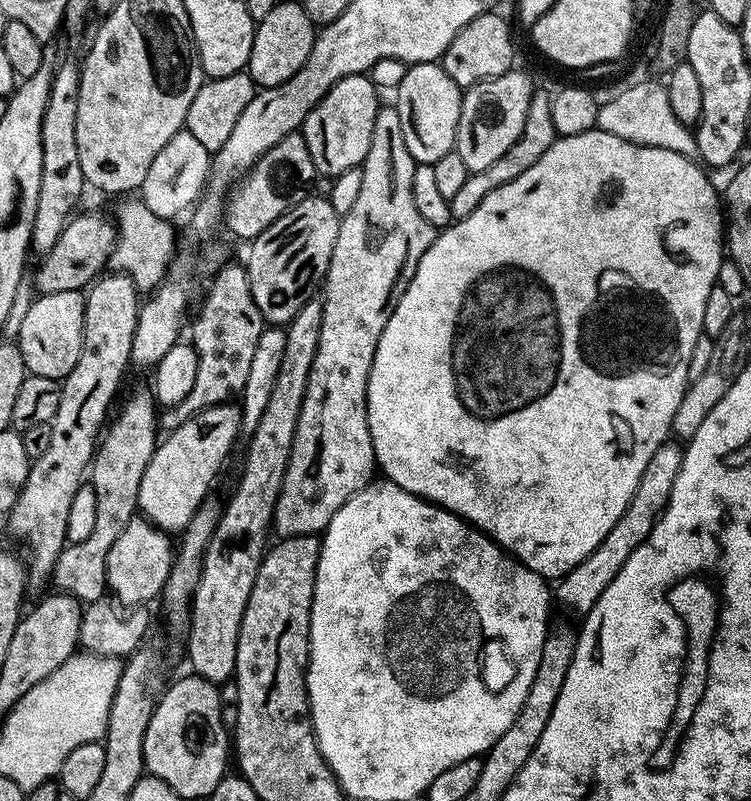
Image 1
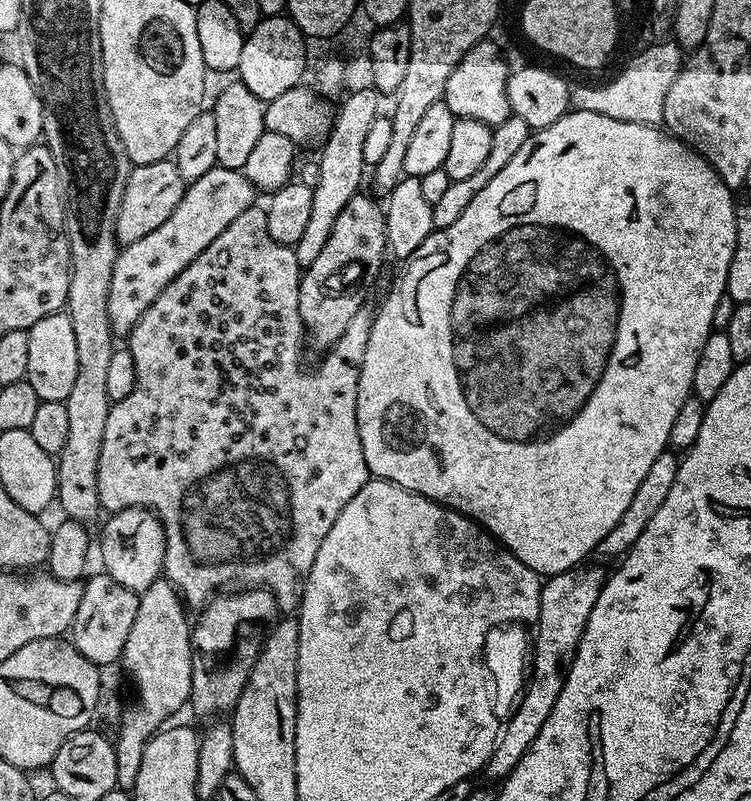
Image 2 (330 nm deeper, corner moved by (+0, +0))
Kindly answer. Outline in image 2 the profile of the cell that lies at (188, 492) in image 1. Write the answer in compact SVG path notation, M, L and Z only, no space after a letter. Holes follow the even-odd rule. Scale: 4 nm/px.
M127 508L111 513L107 519L100 532L100 540L98 536L98 552L100 548L103 571L114 578L114 582L126 586L126 590L137 594L144 592L155 580L161 579L164 571L166 538L162 522L148 508Z

